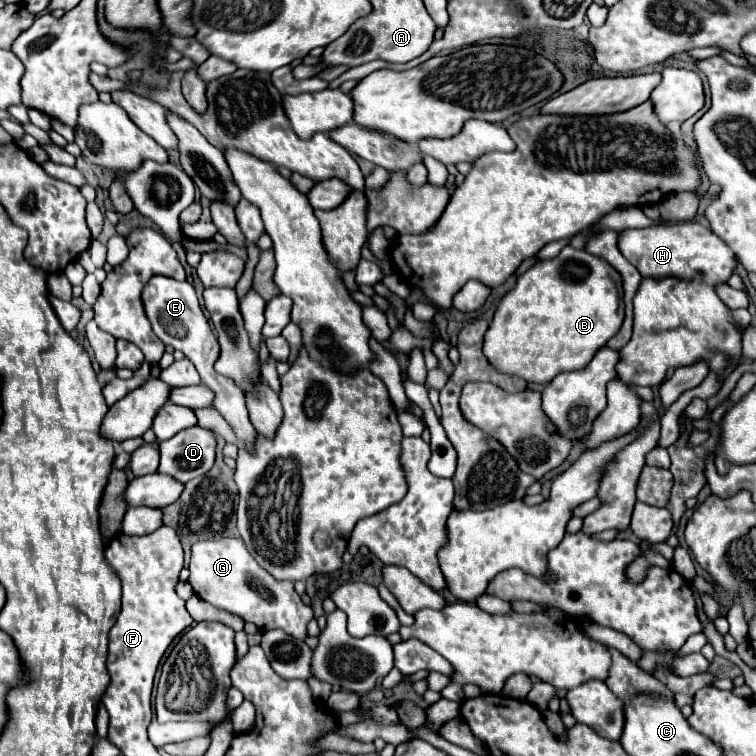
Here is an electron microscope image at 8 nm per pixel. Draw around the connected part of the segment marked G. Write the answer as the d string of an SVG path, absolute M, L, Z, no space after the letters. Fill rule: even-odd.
M236 537L196 541L192 545L188 581L200 599L254 623L260 631L282 629L296 639L304 639L306 625L314 617L312 607L302 603L300 595L294 591L294 585L288 581L276 583L276 579L272 579L272 575L268 575L268 571L264 571L256 559L252 559L242 539Z

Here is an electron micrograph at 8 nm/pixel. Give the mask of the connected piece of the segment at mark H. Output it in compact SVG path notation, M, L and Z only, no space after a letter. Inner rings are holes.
M696 221L626 229L620 233L620 251L642 273L642 277L676 277L682 281L702 281L708 287L726 283L738 265L736 253L716 233Z

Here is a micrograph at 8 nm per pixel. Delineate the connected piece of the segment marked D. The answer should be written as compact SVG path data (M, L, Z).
M200 425L188 427L176 437L160 443L158 473L172 475L186 483L194 477L206 475L216 459L216 435Z

